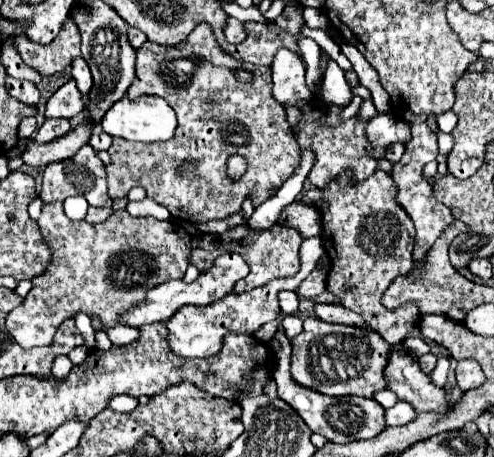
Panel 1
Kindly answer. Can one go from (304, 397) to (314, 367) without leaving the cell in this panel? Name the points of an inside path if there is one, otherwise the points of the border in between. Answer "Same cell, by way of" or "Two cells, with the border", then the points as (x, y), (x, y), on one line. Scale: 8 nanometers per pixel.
Two cells, with the border (291, 342), (291, 373), (295, 381), (325, 395), (374, 398)

